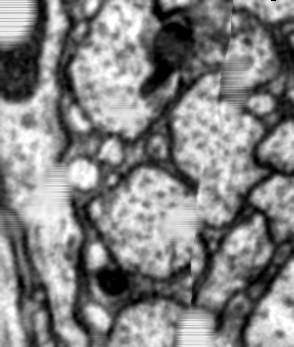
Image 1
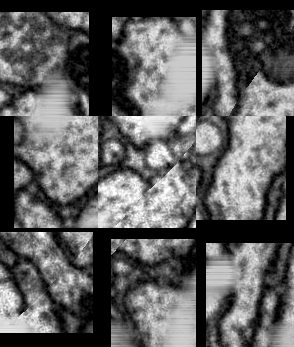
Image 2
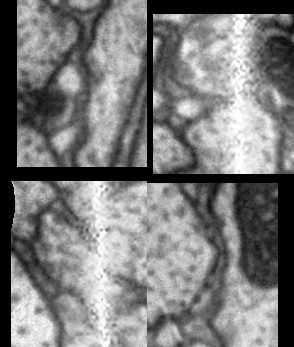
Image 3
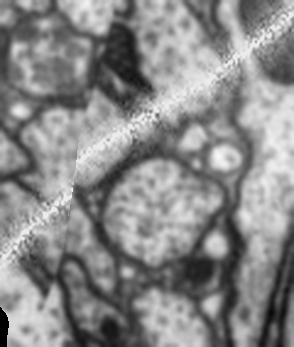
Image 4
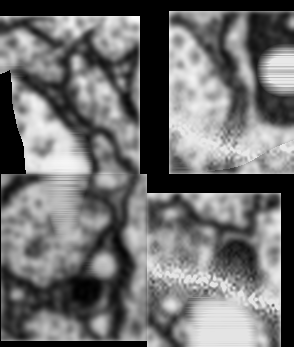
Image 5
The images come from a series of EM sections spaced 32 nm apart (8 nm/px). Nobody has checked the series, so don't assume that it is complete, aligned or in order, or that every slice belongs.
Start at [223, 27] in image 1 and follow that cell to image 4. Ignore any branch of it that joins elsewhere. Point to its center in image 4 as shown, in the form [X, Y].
[46, 60]

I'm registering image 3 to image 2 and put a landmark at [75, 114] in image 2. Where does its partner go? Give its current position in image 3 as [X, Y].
[264, 105]

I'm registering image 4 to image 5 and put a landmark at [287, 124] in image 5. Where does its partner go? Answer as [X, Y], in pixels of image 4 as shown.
[288, 84]

